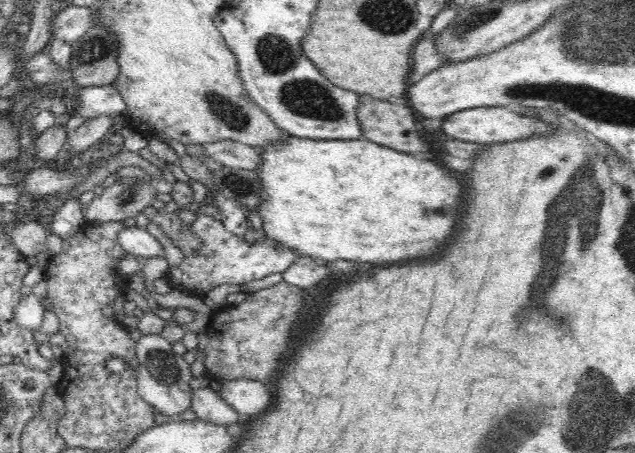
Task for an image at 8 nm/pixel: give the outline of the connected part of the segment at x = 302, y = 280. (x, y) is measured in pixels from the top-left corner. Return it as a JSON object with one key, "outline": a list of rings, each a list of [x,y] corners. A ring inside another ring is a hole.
{"outline":[[[317,258],[297,260],[282,273],[282,277],[287,283],[303,289],[317,286],[329,279],[329,269],[321,263]]]}

